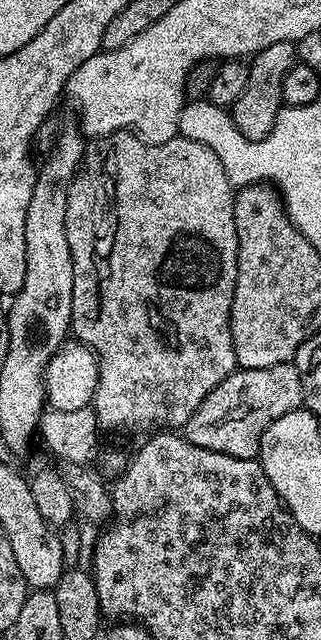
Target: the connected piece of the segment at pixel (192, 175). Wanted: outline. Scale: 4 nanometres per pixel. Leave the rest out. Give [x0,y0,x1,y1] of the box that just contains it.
[68,129,238,433]

